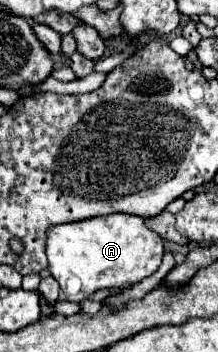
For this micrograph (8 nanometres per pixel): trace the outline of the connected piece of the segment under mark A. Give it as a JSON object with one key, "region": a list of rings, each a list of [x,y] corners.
{"region":[[[115,213],[115,215],[105,215],[105,217],[83,219],[81,223],[63,223],[47,231],[47,259],[49,259],[47,269],[51,277],[61,285],[61,291],[65,293],[67,301],[81,303],[83,299],[91,297],[99,289],[113,289],[127,283],[135,285],[141,279],[155,273],[165,255],[163,243],[165,241],[159,235],[155,235],[137,215]]]}

